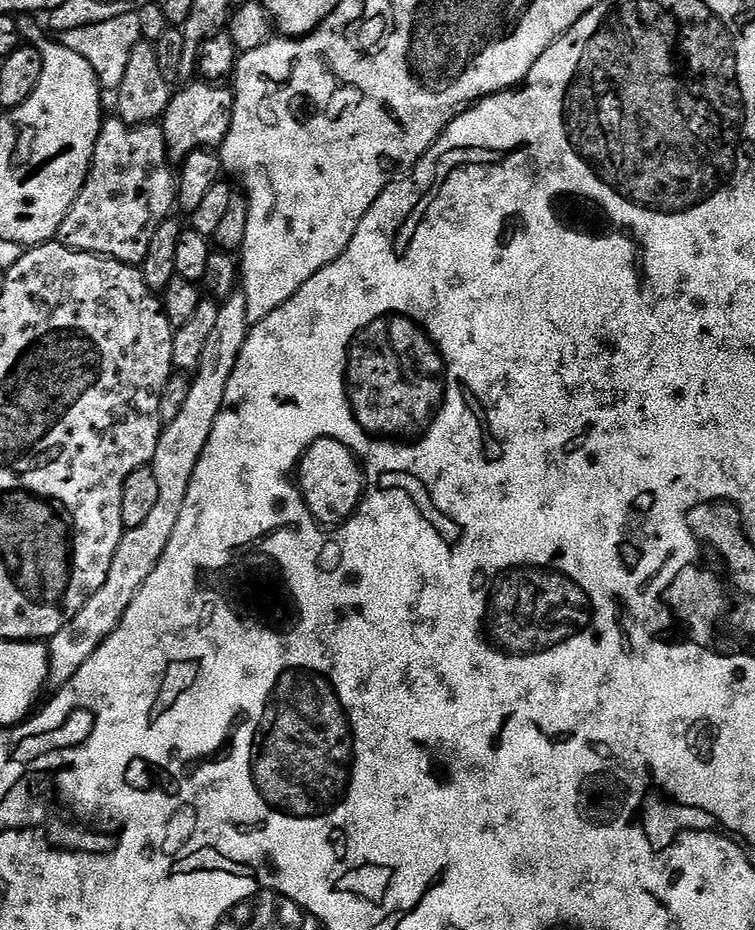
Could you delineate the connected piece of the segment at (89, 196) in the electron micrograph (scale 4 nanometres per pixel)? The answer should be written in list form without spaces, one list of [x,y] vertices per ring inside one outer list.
[[[108,118],[100,125],[88,177],[78,198],[74,198],[74,206],[70,206],[70,214],[66,214],[62,222],[58,240],[75,252],[92,252],[109,260],[139,266],[146,258],[146,250],[158,226],[162,226],[162,222],[173,215],[177,204],[178,176],[173,161],[168,158],[166,138],[159,123],[128,124],[119,118]]]

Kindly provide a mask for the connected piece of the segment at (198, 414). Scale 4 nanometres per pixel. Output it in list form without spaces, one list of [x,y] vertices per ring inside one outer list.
[[[237,290],[220,304],[218,322],[206,342],[206,350],[202,350],[200,367],[191,377],[190,394],[186,394],[186,402],[182,402],[178,418],[163,425],[158,450],[150,465],[158,482],[158,502],[153,512],[146,517],[146,522],[142,522],[142,526],[125,531],[118,542],[118,550],[114,550],[114,562],[110,562],[110,574],[106,574],[102,590],[91,596],[86,606],[74,614],[72,621],[51,637],[48,644],[48,684],[53,689],[66,686],[66,682],[78,674],[82,662],[86,662],[86,658],[90,658],[90,654],[94,654],[101,642],[118,627],[146,578],[154,574],[154,566],[158,566],[166,550],[166,542],[170,542],[170,534],[174,534],[178,514],[182,514],[182,502],[186,502],[186,490],[190,490],[194,466],[198,466],[206,438],[210,438],[210,430],[214,430],[214,418],[218,418],[218,410],[226,398],[226,382],[230,382],[230,374],[234,374],[234,366],[248,337],[249,327],[246,298],[243,291]]]

